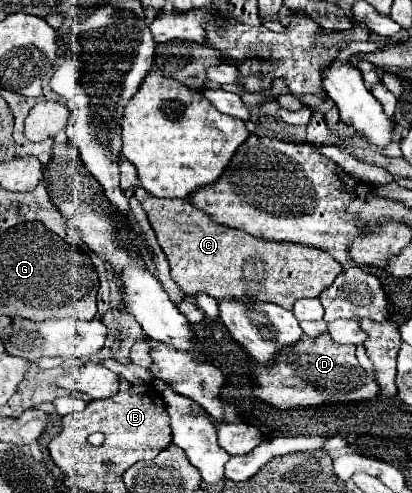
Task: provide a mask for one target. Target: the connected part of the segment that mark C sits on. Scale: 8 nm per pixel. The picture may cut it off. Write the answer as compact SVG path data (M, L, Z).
M143 187L135 189L135 197L145 209L157 243L169 261L173 281L187 297L205 291L213 299L271 301L291 309L297 299L319 297L343 271L329 253L317 247L263 241L243 231L217 225L185 199L159 199L145 193Z

